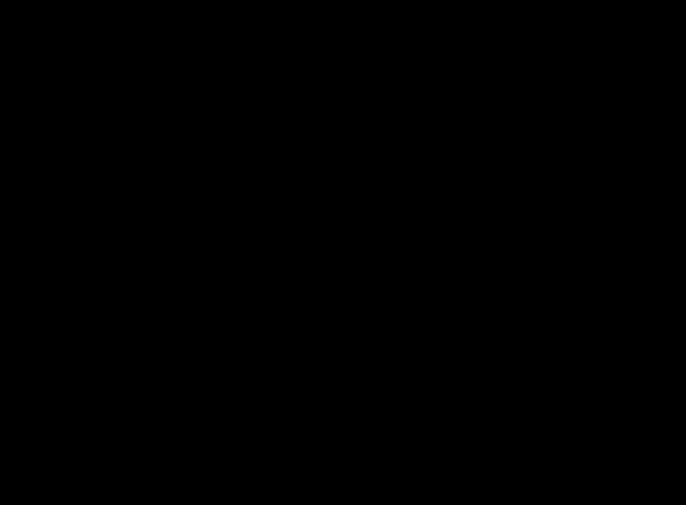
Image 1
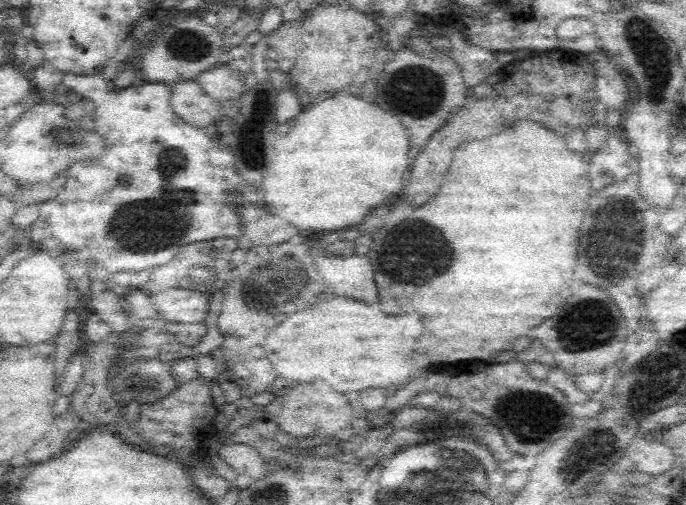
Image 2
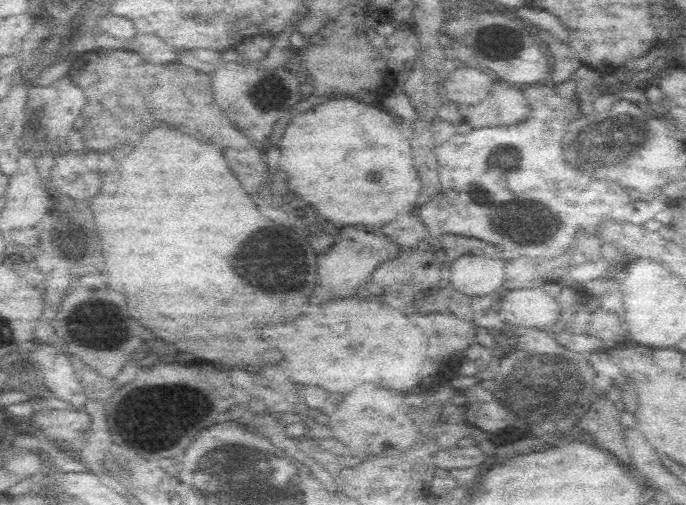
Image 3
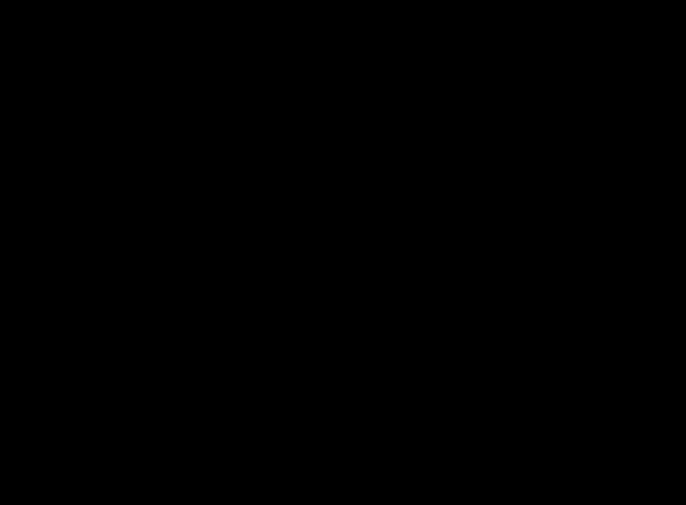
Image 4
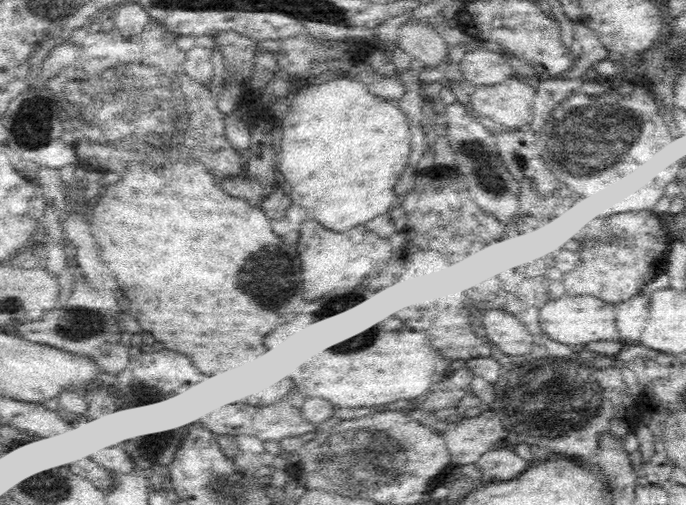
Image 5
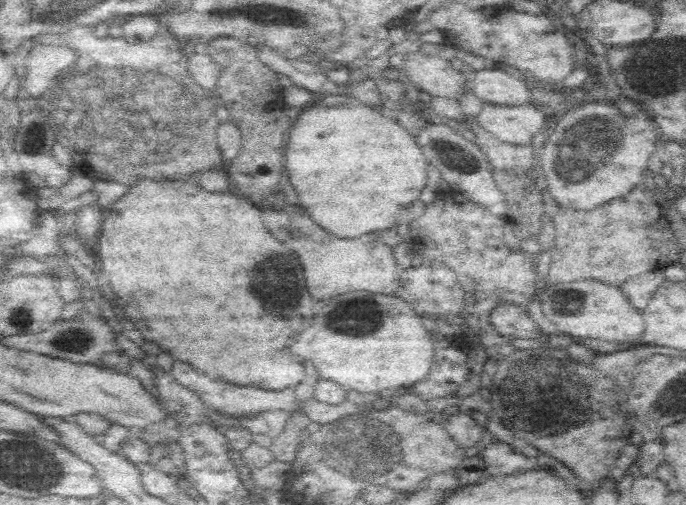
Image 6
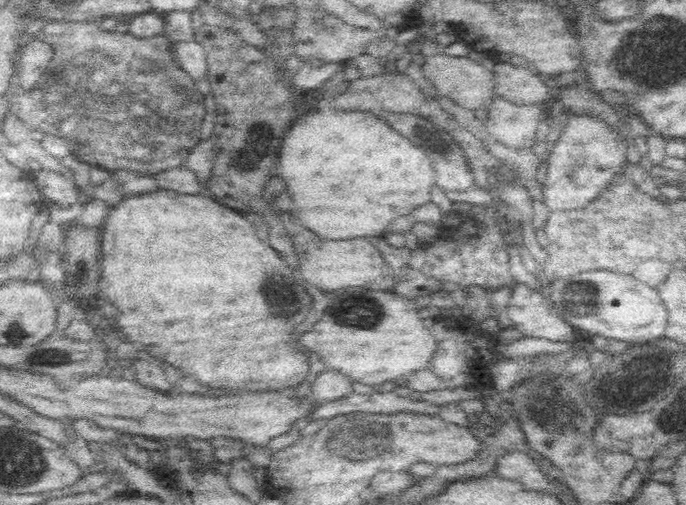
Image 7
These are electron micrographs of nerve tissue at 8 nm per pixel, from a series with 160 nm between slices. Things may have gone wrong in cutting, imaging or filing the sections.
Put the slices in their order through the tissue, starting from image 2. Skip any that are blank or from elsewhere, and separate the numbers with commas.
2, 3, 5, 6, 7

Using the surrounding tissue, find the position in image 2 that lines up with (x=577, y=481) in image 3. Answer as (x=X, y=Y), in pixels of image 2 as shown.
(x=108, y=481)

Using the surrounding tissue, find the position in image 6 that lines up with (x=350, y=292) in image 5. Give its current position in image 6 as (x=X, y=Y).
(x=360, y=295)

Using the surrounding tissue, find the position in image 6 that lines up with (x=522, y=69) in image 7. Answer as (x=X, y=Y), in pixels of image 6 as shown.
(x=518, y=76)

